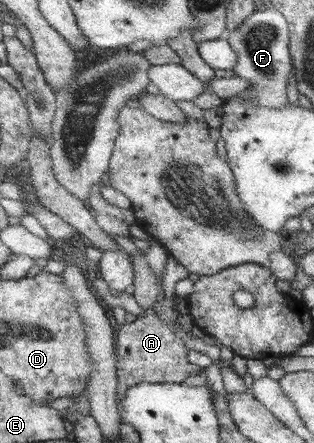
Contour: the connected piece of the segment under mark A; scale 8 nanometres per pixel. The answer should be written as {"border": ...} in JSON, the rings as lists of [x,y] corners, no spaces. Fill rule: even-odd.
{"border":[[[153,308],[126,328],[118,330],[117,353],[117,377],[119,377],[118,394],[121,400],[125,398],[127,390],[141,382],[151,383],[181,383],[189,376],[199,374],[203,368],[189,361],[189,348],[183,338],[171,331],[158,318]]]}

